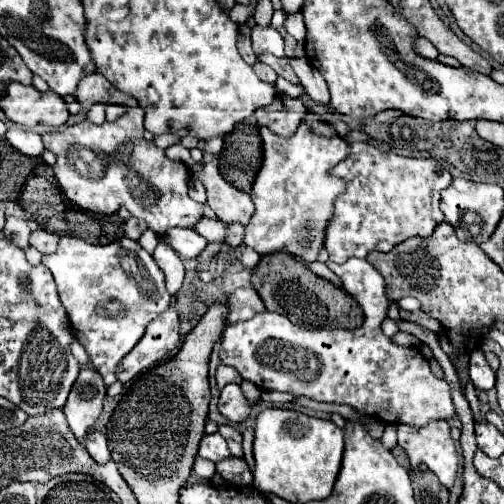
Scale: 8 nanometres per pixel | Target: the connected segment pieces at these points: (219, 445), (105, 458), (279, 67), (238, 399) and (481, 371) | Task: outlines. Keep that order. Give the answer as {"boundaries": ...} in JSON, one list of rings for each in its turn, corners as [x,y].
{"boundaries":[[[[217,432],[217,434],[211,434],[211,436],[203,436],[201,444],[199,444],[199,456],[201,458],[207,458],[211,462],[221,462],[225,458],[231,456],[231,450],[225,442],[225,438]]],[[[89,432],[85,440],[85,448],[97,464],[107,464],[111,460],[111,452],[107,448],[107,438],[101,432]]],[[[267,52],[261,54],[259,60],[261,60],[263,64],[267,64],[267,66],[271,66],[271,68],[273,68],[279,76],[283,76],[285,80],[289,80],[289,82],[293,82],[293,84],[299,84],[299,78],[295,76],[295,72],[293,72],[289,60],[285,60],[285,58],[277,58],[277,56],[267,54]]],[[[227,384],[219,396],[219,412],[233,422],[241,422],[249,414],[249,404],[237,384]]],[[[477,348],[477,352],[471,354],[469,376],[471,376],[473,386],[479,388],[479,390],[491,390],[491,388],[495,388],[495,372],[489,368],[489,364],[487,364],[481,348]]]]}

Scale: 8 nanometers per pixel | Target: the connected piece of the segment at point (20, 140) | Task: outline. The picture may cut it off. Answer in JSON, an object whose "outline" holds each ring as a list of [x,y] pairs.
{"outline":[[[13,126],[7,130],[5,134],[7,142],[21,154],[25,156],[31,156],[31,158],[37,158],[45,152],[45,146],[43,146],[43,140],[41,140],[41,134],[33,132],[33,130],[25,130],[25,128],[19,128],[19,126]]]}

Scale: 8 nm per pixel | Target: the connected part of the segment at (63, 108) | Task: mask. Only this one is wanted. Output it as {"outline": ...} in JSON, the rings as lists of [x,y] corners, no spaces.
{"outline":[[[23,84],[7,86],[1,108],[11,122],[17,122],[27,128],[33,128],[37,124],[61,126],[69,118],[67,102],[59,94],[51,90],[39,92],[33,86]]]}

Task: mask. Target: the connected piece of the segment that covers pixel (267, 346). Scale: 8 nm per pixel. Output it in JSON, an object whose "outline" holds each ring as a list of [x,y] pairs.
{"outline":[[[351,258],[345,264],[329,260],[327,266],[339,276],[343,290],[361,304],[365,312],[361,328],[311,332],[295,326],[283,314],[265,310],[247,322],[225,328],[221,362],[235,368],[243,380],[257,384],[257,388],[307,396],[317,402],[349,404],[383,424],[427,426],[431,420],[451,420],[455,416],[451,386],[433,376],[429,362],[417,348],[399,346],[381,332],[381,322],[389,310],[381,272],[365,258]]]}

